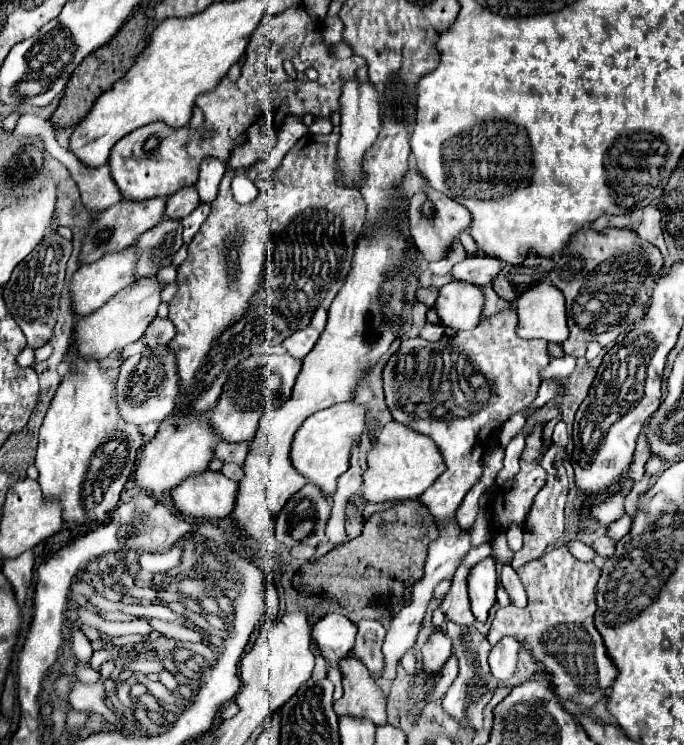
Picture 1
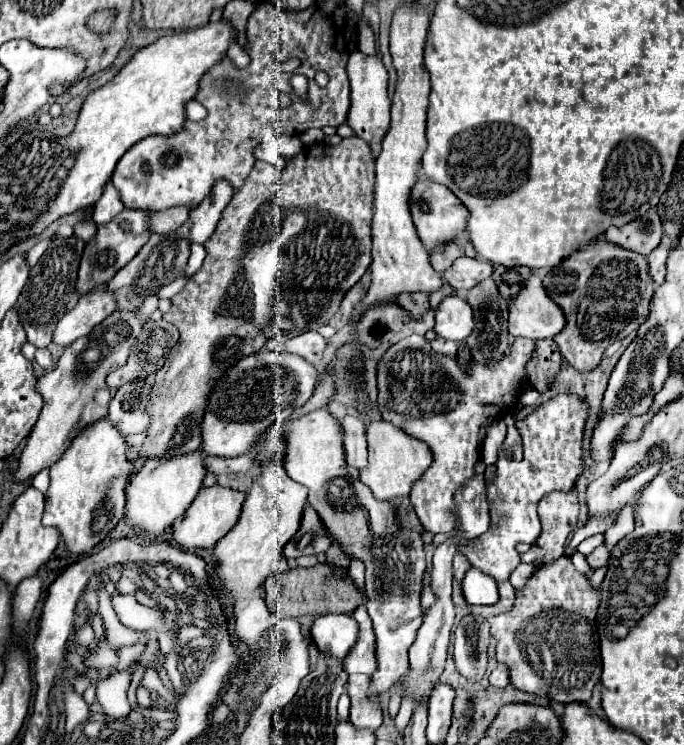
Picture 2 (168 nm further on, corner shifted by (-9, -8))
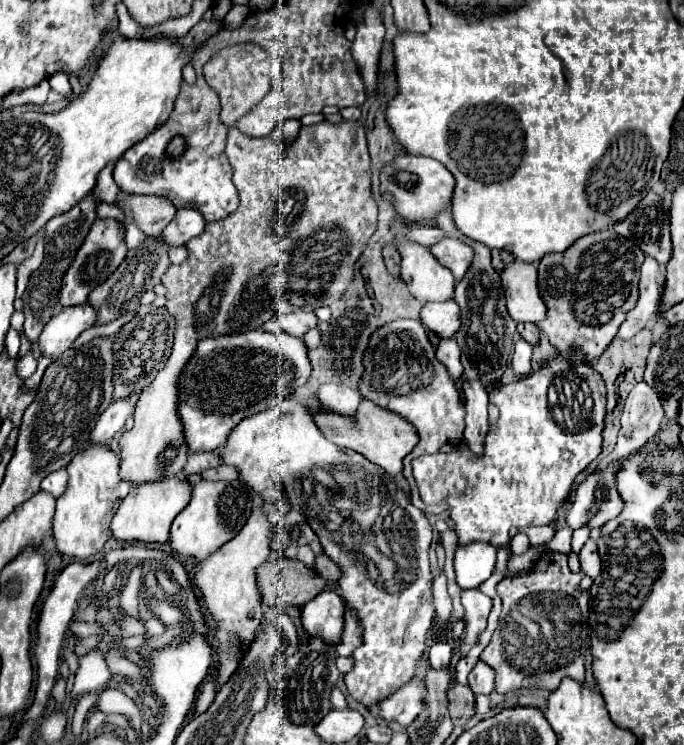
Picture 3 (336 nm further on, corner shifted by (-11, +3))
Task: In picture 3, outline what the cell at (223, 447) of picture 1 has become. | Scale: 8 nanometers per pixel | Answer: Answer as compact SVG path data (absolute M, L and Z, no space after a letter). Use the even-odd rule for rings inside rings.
M194 452L194 454L188 454L184 474L200 474L206 468L216 468L220 464L222 464L222 460L220 460L218 452Z

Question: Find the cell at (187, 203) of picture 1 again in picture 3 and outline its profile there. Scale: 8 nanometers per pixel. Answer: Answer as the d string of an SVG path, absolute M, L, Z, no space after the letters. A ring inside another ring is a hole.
M118 192L116 204L132 214L132 222L146 236L158 236L176 214L176 208L160 196L134 196Z

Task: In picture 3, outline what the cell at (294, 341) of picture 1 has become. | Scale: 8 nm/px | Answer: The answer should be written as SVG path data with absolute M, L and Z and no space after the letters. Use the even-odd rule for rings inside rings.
M296 310L290 314L278 314L278 322L282 326L282 330L290 336L304 336L310 328L316 328L318 318L314 312L304 312L304 310Z

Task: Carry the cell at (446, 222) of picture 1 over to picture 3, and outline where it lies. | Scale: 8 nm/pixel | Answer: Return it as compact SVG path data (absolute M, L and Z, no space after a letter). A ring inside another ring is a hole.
M398 154L394 160L386 162L380 172L380 192L382 196L396 208L396 212L406 222L430 220L440 212L440 208L448 208L452 202L454 178L446 170L446 166L434 158L414 156L414 154Z

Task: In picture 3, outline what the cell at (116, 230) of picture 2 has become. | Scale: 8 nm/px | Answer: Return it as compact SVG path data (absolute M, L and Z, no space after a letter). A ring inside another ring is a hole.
M106 218L106 220L96 220L90 228L90 232L86 234L76 258L72 260L72 264L68 266L64 278L62 278L62 286L58 292L58 302L60 306L68 308L68 306L78 306L84 304L88 294L100 286L110 274L114 274L114 270L122 264L122 260L126 258L126 242L124 242L124 228L118 220Z

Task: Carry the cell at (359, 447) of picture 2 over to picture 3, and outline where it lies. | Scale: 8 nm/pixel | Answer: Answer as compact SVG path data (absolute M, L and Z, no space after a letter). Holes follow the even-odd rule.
M334 382L322 384L318 388L318 398L332 412L338 412L338 414L344 414L344 416L350 416L358 408L358 404L362 400L358 390L352 390L348 386L334 384Z

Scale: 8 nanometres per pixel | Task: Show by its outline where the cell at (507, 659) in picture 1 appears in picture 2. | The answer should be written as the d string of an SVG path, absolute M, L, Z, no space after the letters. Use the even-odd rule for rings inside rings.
M498 663L496 669L490 673L488 681L490 681L490 685L494 685L498 689L508 687L510 685L510 667L506 667L504 663Z

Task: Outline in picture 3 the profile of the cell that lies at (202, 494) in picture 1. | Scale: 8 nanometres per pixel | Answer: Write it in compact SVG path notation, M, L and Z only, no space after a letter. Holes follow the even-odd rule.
M202 480L192 486L192 498L188 506L174 518L172 534L170 534L170 548L180 558L192 558L196 562L206 560L214 554L220 546L224 546L232 536L236 536L242 526L246 524L252 512L252 490L240 482L208 482Z

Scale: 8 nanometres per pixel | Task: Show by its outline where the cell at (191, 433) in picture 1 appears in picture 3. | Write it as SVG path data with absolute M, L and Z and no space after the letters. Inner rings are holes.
M180 476L176 480L160 480L160 484L140 484L140 488L132 488L126 500L120 504L110 532L120 542L142 542L152 546L162 546L170 538L170 524L178 516L178 512L190 500L190 484Z

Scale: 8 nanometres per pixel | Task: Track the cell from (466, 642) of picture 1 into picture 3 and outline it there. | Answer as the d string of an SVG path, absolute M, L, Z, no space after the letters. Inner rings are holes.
M470 588L462 592L462 606L466 610L466 634L464 642L468 646L474 646L478 642L478 636L486 628L486 618L492 610L492 600L480 592L480 588Z

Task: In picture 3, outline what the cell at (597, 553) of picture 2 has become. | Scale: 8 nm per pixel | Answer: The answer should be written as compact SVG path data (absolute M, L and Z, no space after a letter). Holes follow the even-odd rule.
M588 540L582 550L580 550L580 566L582 572L590 578L596 578L600 574L600 558L598 558L598 550L596 550L596 542Z

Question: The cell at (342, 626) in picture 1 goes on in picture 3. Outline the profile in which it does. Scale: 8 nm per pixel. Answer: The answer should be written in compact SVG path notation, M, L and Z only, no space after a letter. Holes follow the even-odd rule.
M324 590L302 606L300 618L308 636L316 636L322 638L324 642L336 644L336 640L340 640L344 612L346 612L346 604L338 596L338 592Z

